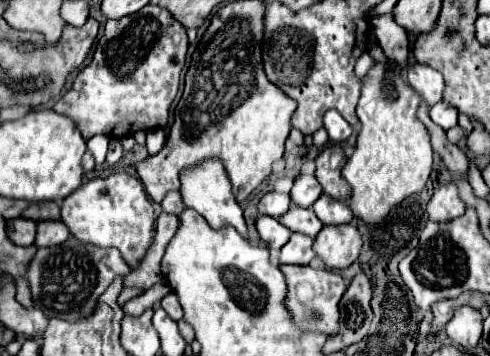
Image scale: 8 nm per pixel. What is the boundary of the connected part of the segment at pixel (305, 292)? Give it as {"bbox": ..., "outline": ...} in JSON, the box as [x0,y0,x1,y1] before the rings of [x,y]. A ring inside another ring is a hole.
{"bbox":[279,264,347,336],"outline":[[[281,264],[279,266],[285,280],[287,280],[287,296],[285,306],[291,314],[291,320],[297,328],[307,332],[321,332],[327,336],[335,336],[339,332],[339,300],[347,288],[345,280],[323,268],[311,268],[311,266],[291,266]]]}

